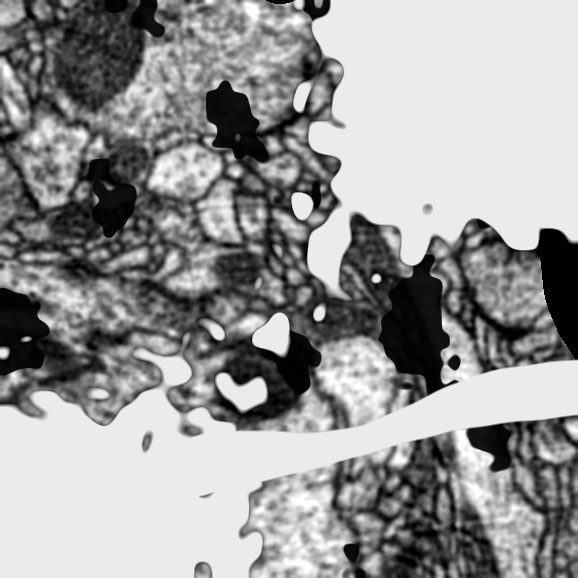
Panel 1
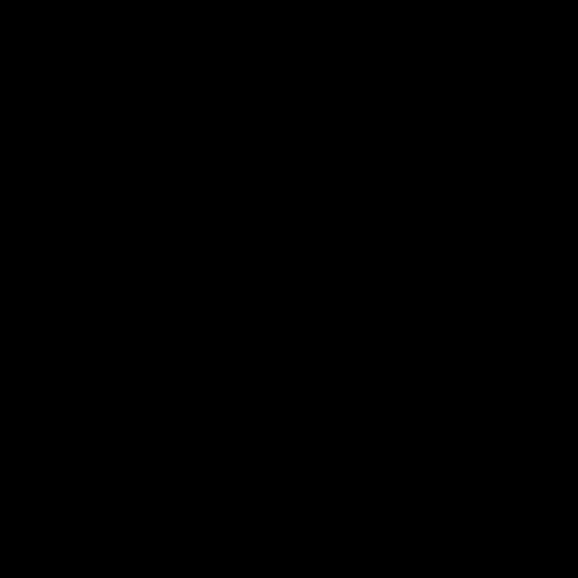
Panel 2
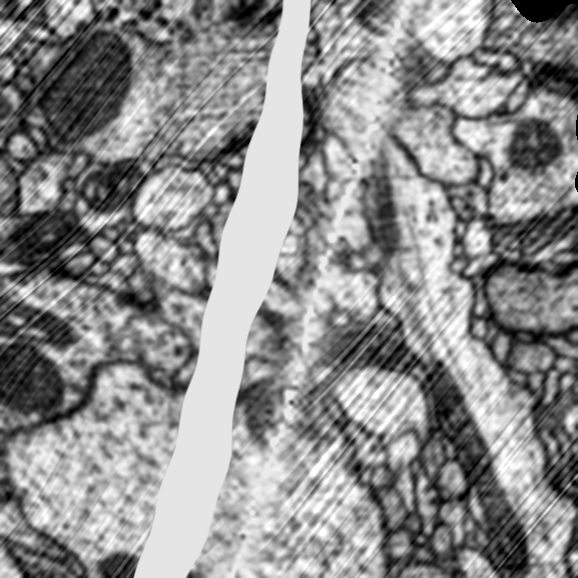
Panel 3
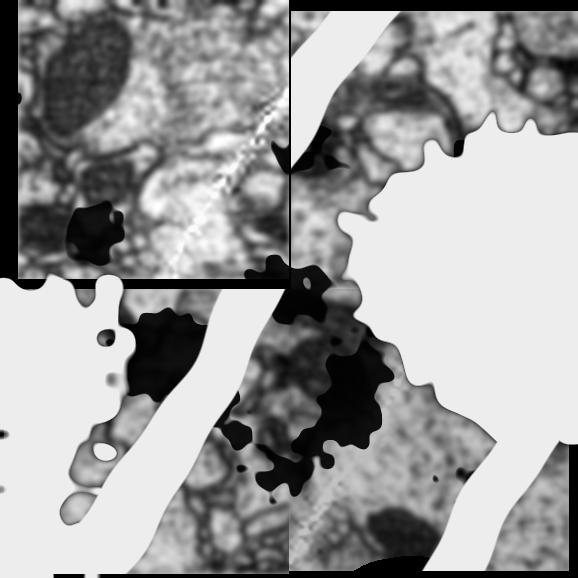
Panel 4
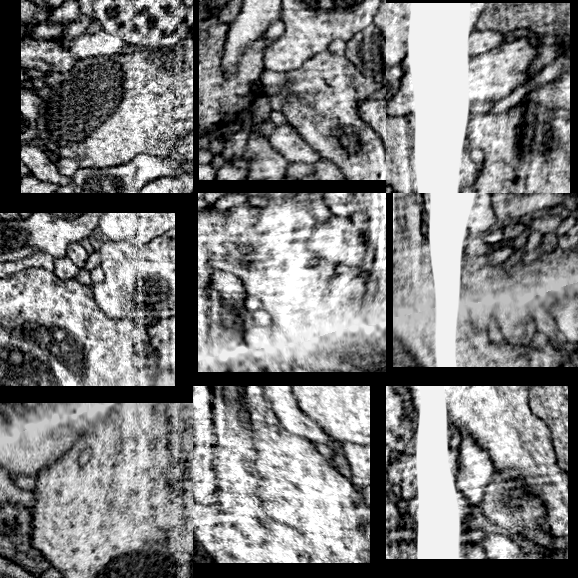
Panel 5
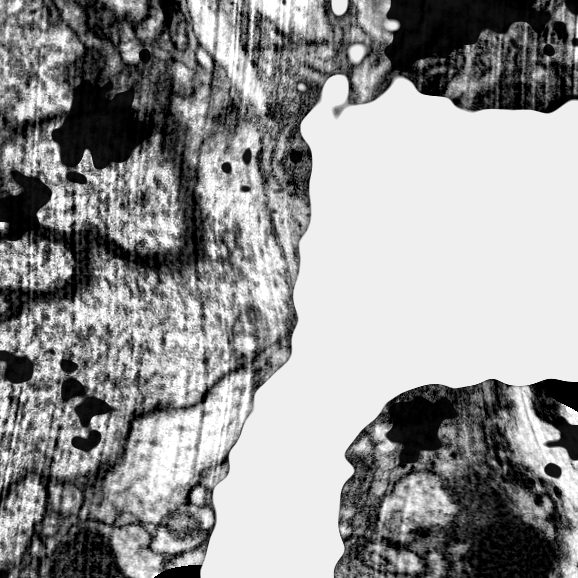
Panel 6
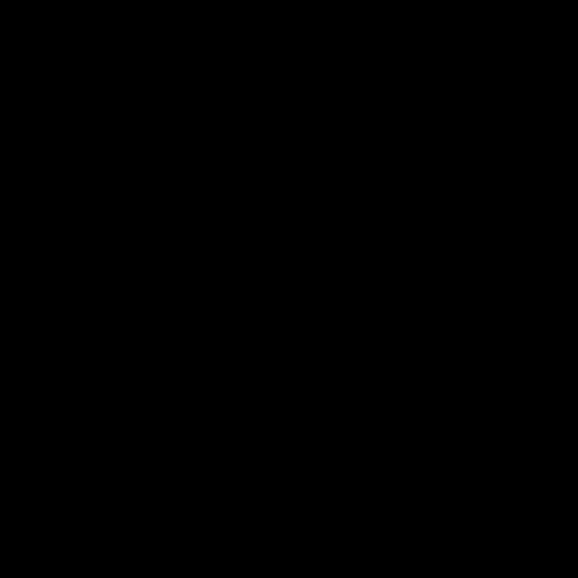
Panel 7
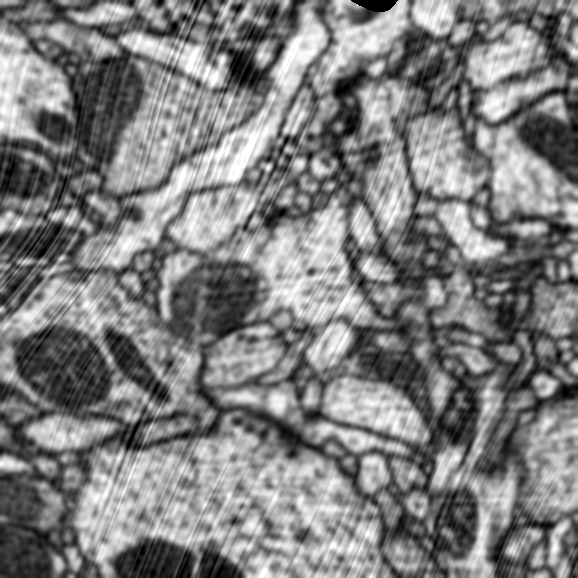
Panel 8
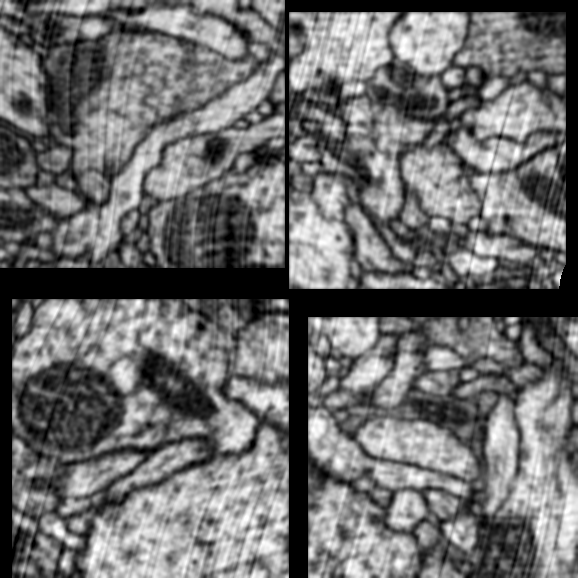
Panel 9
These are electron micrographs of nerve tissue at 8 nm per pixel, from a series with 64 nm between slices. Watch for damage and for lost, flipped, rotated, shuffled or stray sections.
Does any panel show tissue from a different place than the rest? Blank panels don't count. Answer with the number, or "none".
6

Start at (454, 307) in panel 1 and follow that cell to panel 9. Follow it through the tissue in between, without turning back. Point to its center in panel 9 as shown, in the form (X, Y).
(488, 400)

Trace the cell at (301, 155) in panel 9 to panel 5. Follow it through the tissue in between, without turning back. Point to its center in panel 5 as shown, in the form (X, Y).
(286, 141)

